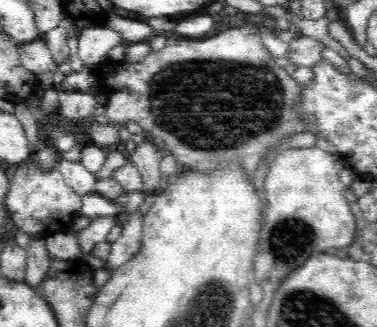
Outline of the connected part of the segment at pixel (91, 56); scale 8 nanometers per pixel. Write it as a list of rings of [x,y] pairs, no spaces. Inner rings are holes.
[[[91,27],[78,35],[77,57],[85,66],[100,63],[106,54],[124,42],[118,32],[106,27]]]

